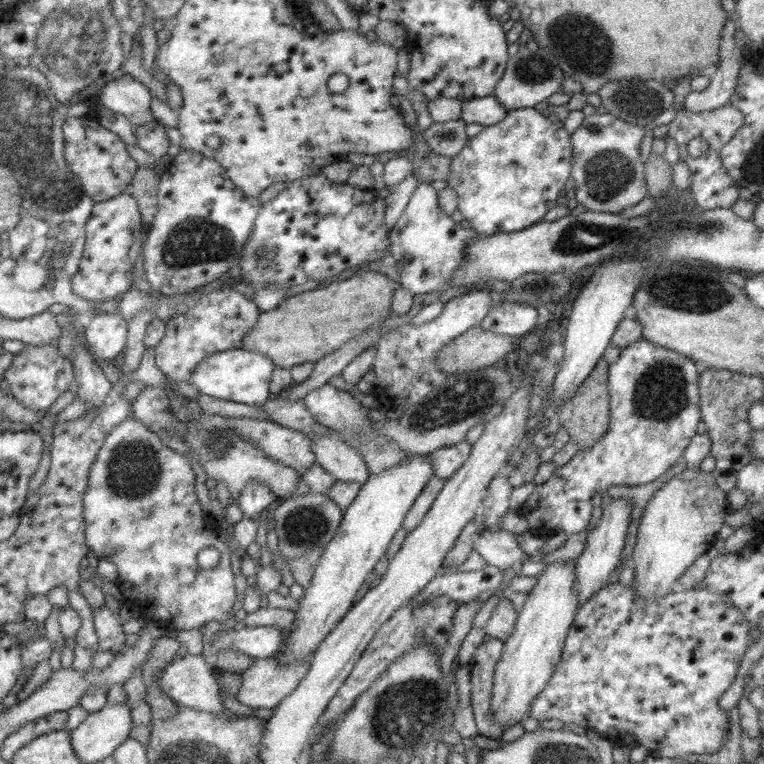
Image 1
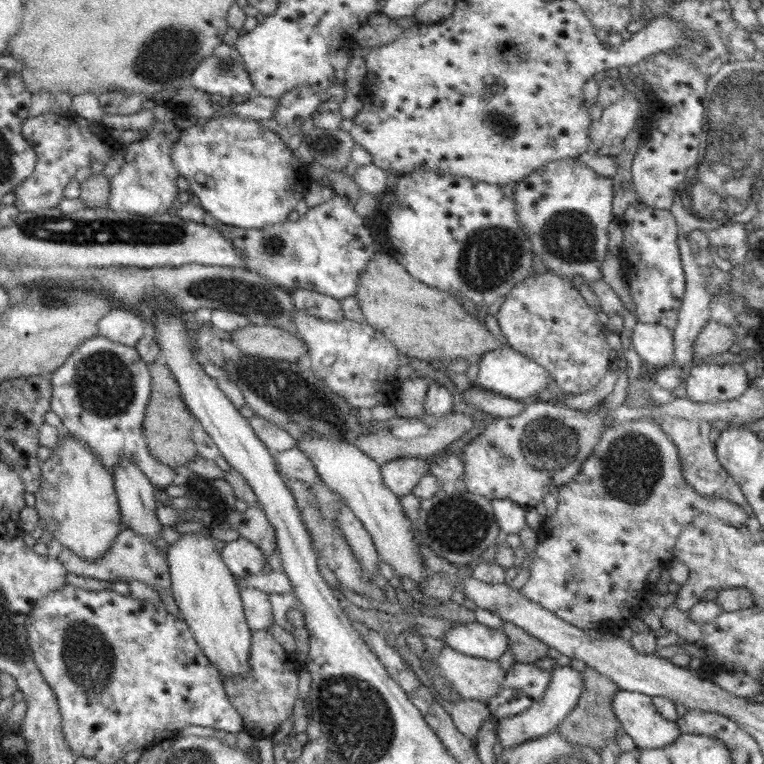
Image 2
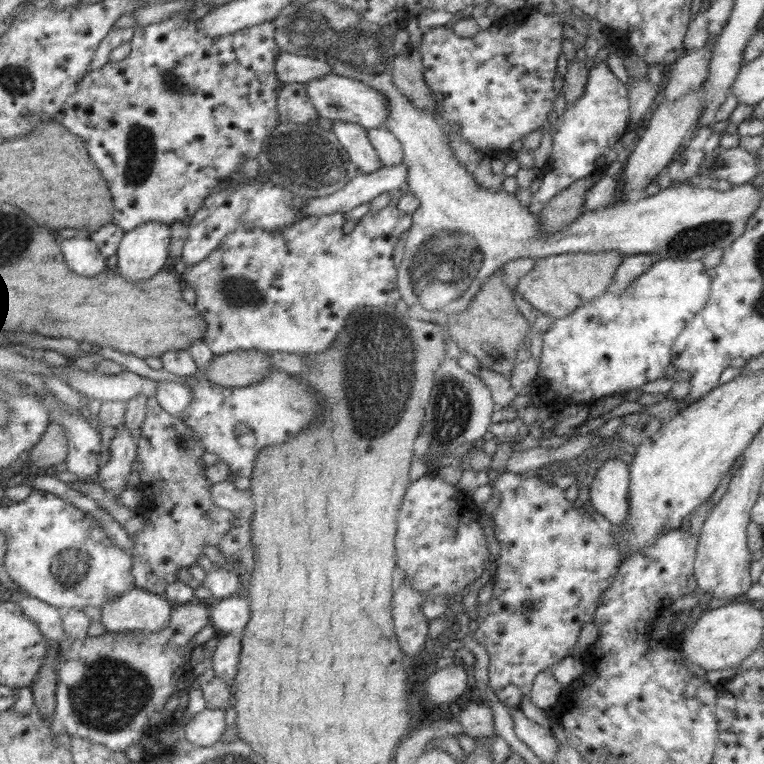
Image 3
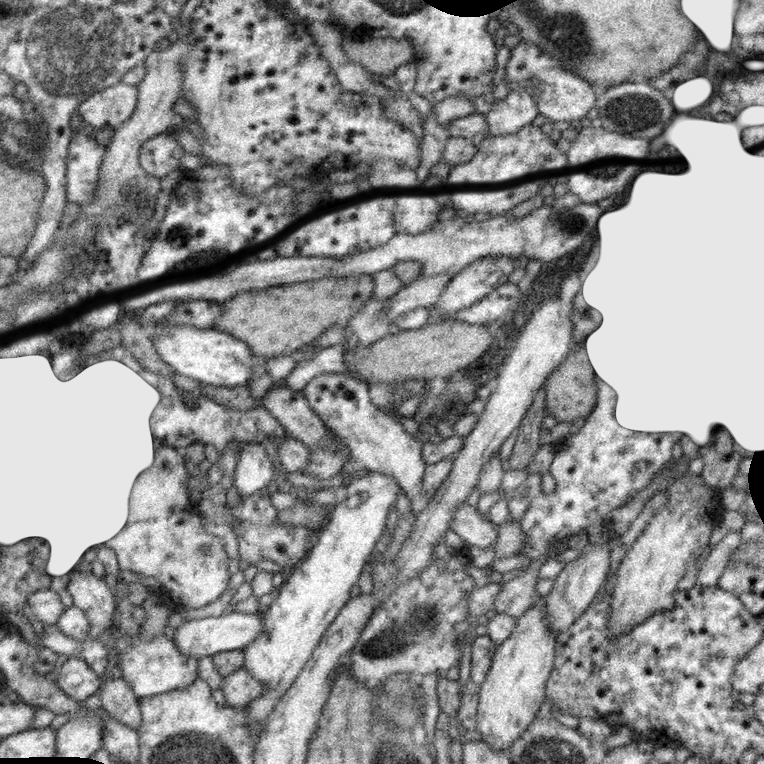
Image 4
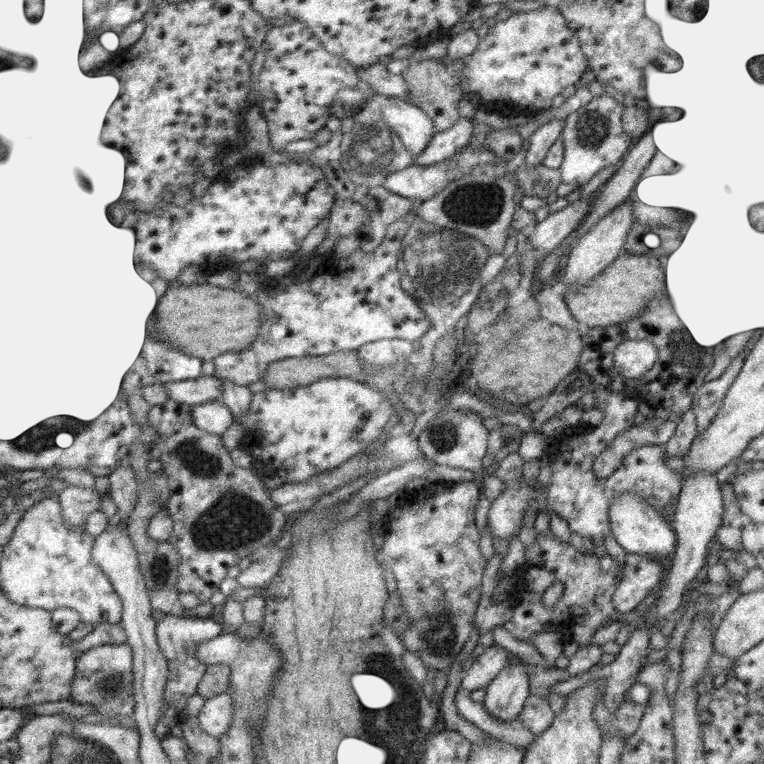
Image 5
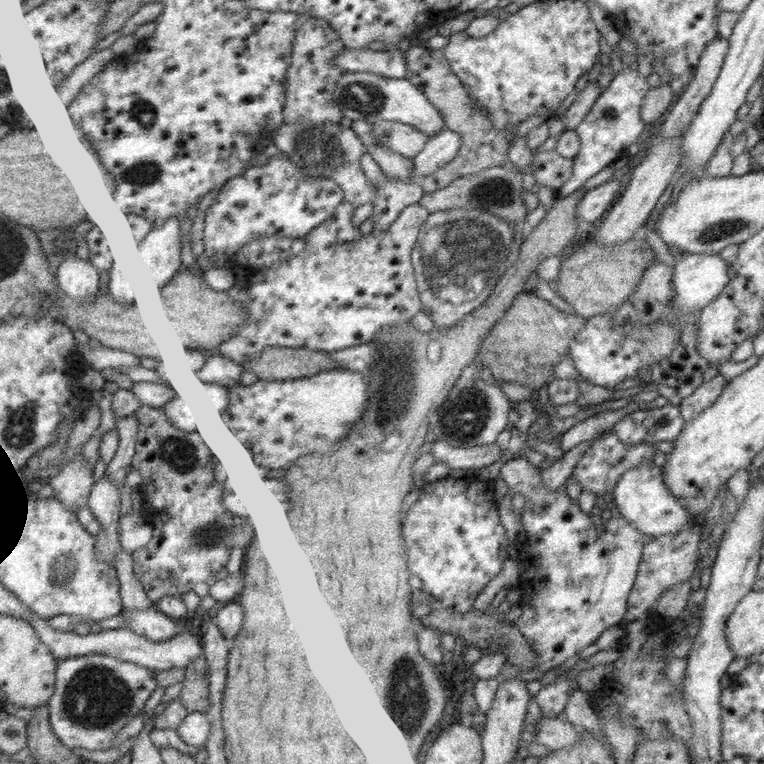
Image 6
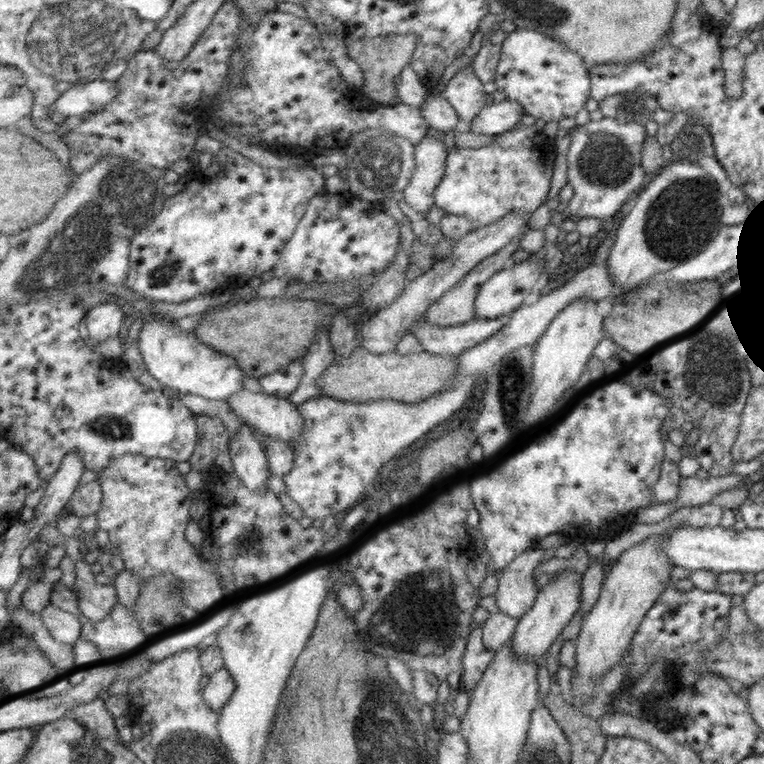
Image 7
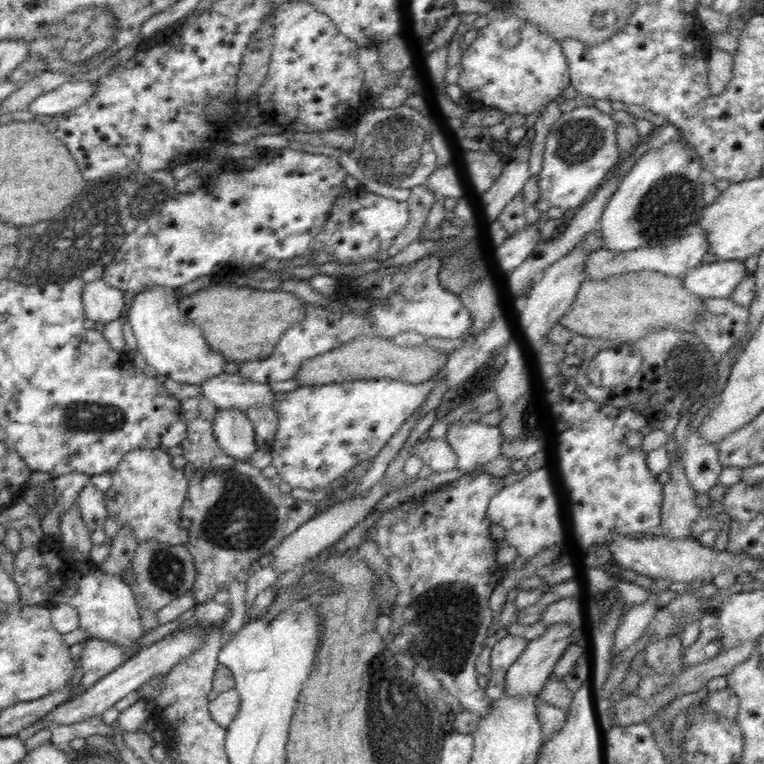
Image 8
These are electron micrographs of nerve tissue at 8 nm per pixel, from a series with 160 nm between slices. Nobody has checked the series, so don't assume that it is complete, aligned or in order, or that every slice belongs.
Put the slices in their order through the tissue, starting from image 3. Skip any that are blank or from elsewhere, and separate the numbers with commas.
3, 6, 5, 8, 7, 4, 1, 2

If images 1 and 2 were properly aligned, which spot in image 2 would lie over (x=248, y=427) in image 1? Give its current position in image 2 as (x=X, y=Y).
(x=515, y=427)

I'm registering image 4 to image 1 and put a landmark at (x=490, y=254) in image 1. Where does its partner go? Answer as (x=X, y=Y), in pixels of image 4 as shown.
(x=486, y=240)

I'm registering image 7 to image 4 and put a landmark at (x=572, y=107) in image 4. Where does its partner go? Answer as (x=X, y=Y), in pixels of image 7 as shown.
(x=573, y=101)

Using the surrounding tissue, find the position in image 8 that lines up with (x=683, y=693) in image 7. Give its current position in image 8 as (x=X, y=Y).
(x=672, y=704)

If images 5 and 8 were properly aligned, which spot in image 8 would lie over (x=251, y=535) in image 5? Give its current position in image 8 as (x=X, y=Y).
(x=257, y=534)

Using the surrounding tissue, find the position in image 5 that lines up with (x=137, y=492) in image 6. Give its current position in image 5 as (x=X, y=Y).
(x=146, y=487)

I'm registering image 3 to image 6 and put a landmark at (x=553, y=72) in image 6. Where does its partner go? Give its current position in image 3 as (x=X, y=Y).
(x=533, y=82)

